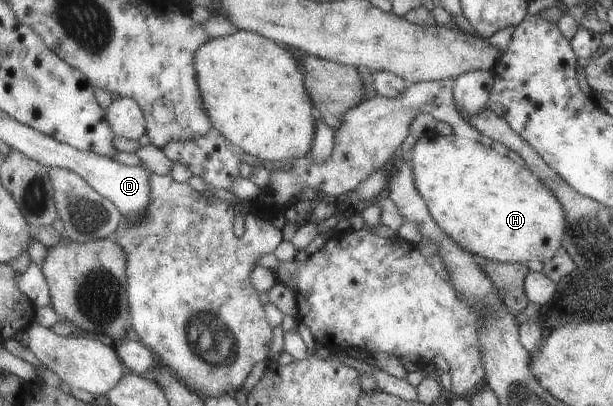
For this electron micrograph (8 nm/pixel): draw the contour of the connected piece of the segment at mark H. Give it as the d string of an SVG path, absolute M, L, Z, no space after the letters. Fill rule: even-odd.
M450 133L423 134L410 150L409 162L414 186L424 200L432 220L460 248L478 258L499 263L526 263L532 258L550 260L558 252L564 236L564 210L550 190L528 170L491 147Z

